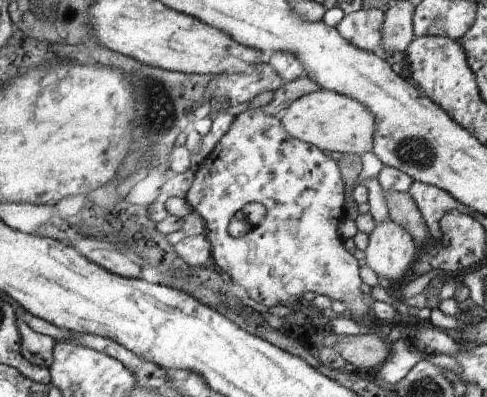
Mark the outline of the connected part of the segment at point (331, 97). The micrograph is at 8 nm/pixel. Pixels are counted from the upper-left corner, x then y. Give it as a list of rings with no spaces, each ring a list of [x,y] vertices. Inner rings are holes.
[[[320,89],[296,100],[281,118],[288,134],[319,146],[322,150],[363,155],[375,145],[376,116],[368,106],[352,96],[328,89]]]

